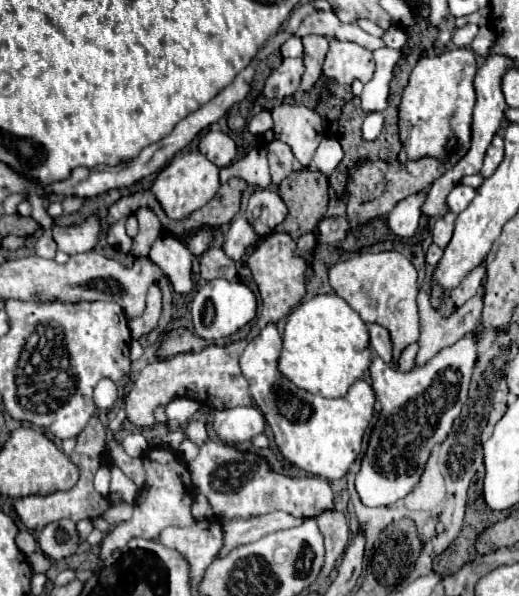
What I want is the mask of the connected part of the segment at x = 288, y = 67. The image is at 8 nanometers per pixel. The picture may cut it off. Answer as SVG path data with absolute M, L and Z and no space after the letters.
M283 59L283 63L271 71L263 85L263 95L269 99L285 99L293 95L301 85L303 61L301 59Z

